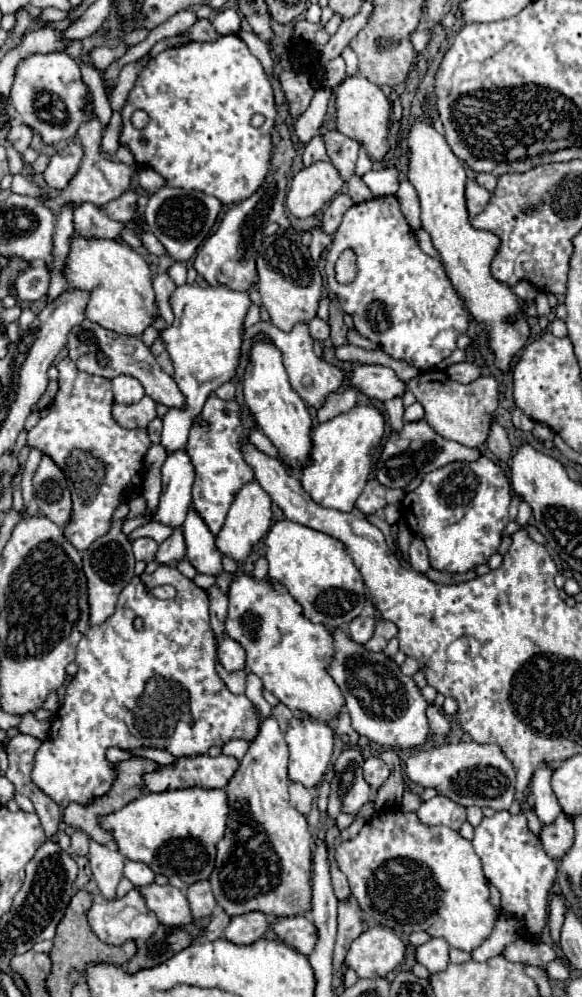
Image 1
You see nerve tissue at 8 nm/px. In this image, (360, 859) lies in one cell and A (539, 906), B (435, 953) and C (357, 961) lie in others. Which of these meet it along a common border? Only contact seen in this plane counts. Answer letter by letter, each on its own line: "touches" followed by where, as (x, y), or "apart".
A: touches (480, 861)
B: touches (443, 938)
C: touches (389, 928)

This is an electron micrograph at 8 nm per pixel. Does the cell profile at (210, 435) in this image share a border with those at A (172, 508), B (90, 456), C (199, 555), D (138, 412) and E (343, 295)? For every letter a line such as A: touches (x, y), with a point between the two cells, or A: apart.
A: touches (194, 476)
B: apart
C: touches (203, 520)
D: apart
E: apart

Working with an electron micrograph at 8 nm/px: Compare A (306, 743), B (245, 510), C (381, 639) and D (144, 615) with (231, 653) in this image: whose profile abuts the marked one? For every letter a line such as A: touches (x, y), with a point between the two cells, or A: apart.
A: apart
B: apart
C: apart
D: touches (216, 650)

